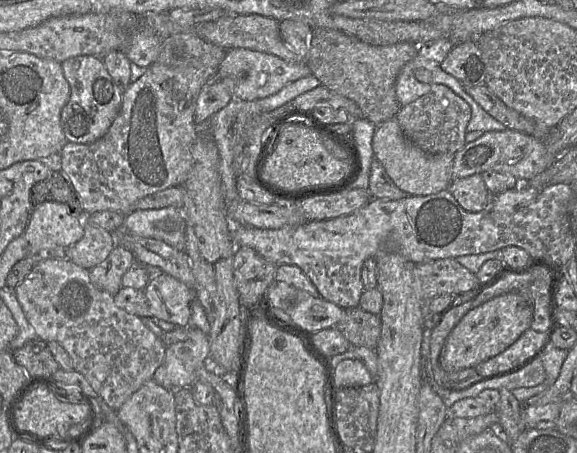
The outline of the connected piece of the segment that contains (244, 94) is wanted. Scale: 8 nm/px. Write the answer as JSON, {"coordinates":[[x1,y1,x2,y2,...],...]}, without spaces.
{"coordinates":[[231,48,226,51,218,69,218,78,234,77,236,85,233,98,241,101,258,101,276,94,287,84,311,75,305,62,291,63,275,55,244,48]]}

